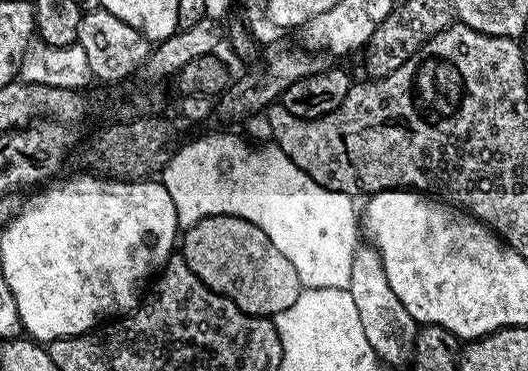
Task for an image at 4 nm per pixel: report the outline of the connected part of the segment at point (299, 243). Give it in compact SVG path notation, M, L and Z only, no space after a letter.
M217 132L213 137L201 136L198 140L191 141L190 144L182 143L167 162L165 169L159 174L160 183L164 184L167 194L171 194L171 202L175 202L178 225L182 229L187 229L208 216L238 216L259 226L259 230L263 230L263 234L267 234L267 238L271 238L271 242L275 242L275 250L279 250L279 254L283 254L283 258L287 258L287 262L291 262L291 266L295 266L295 274L299 274L299 282L305 288L348 288L351 282L351 262L355 258L355 250L359 246L359 240L357 240L359 212L358 209L357 212L353 209L354 197L348 192L332 192L319 186L319 182L315 182L303 170L299 170L299 166L295 166L295 162L291 162L291 158L287 158L287 154L283 154L283 150L276 144L272 142L266 144L266 148L248 148L239 137L228 136L225 132Z

